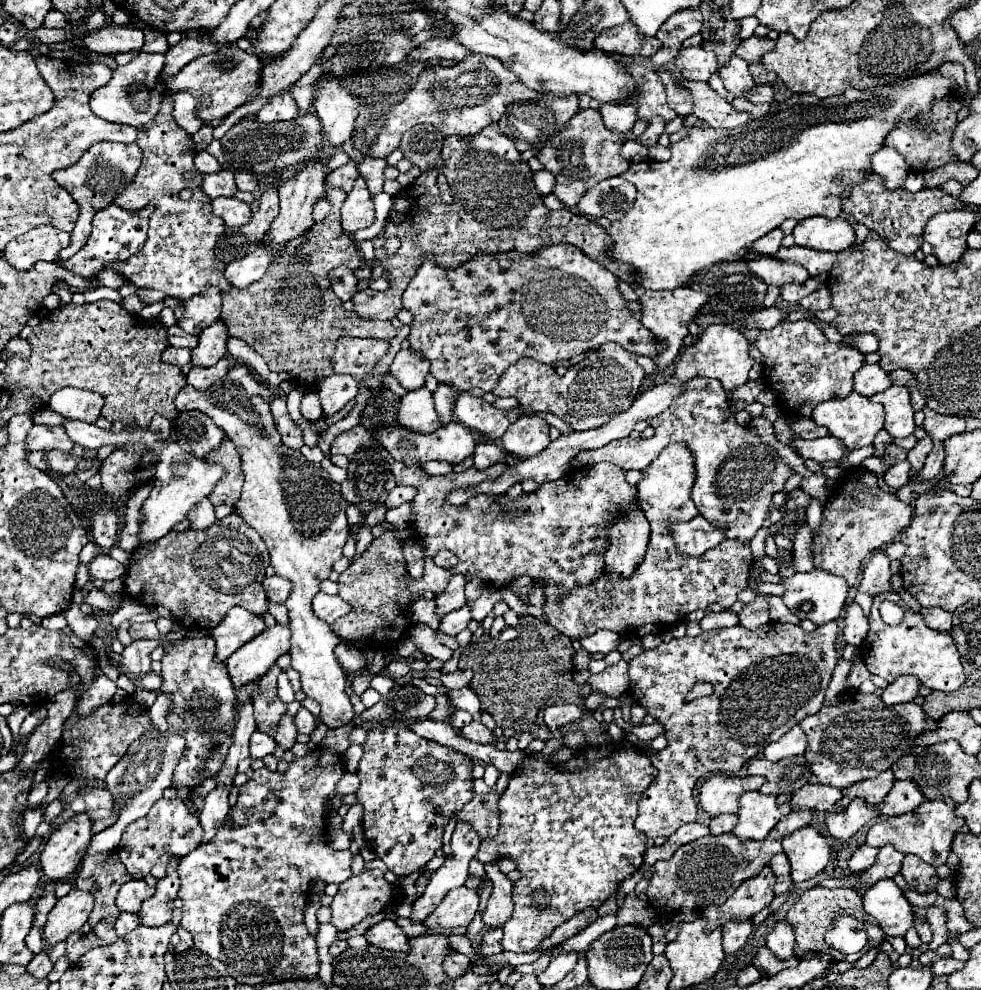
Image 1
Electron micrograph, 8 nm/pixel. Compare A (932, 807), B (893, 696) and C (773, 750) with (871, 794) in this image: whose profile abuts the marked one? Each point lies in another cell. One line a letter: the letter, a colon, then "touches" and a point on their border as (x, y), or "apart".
A: apart
B: apart
C: apart

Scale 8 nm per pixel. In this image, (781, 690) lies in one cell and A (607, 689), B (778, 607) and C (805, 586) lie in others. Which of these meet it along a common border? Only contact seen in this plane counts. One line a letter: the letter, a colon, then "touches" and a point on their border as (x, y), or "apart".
A: touches (628, 677)
B: touches (784, 622)
C: touches (826, 623)

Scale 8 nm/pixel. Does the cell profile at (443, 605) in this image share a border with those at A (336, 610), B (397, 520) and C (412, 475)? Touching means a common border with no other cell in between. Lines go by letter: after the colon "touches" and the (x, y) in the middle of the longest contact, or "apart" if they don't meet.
A: apart
B: apart
C: touches (450, 579)

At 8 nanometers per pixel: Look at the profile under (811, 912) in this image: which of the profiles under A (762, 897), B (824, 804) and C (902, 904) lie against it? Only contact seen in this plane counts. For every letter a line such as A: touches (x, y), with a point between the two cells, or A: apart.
A: apart
B: apart
C: touches (871, 916)

